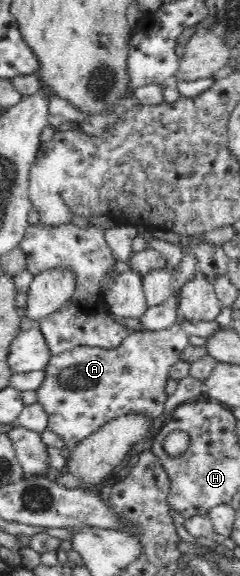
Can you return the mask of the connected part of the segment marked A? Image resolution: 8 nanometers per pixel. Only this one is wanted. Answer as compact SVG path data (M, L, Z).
M182 320L166 330L136 331L130 334L121 346L114 349L98 348L96 346L78 346L73 350L62 352L52 357L45 367L45 380L37 392L37 401L48 413L47 430L54 432L70 450L74 450L92 434L102 429L107 422L128 413L142 413L150 419L159 421L167 401L166 384L169 381L170 370L181 360L180 352L190 344L190 336L205 338L208 341L223 327L218 322L195 322Z

